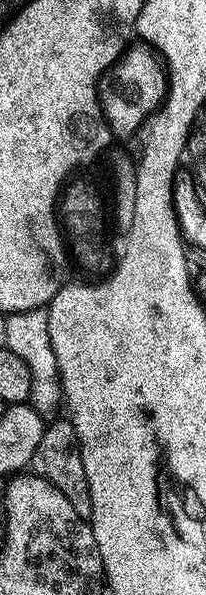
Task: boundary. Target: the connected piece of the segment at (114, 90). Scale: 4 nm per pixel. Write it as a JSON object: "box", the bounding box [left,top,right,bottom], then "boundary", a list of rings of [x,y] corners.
{"box":[98,41,169,138],"boundary":[[[133,41],[98,82],[99,102],[109,133],[118,138],[134,135],[165,102],[168,90],[169,77],[154,48],[144,41]]]}

